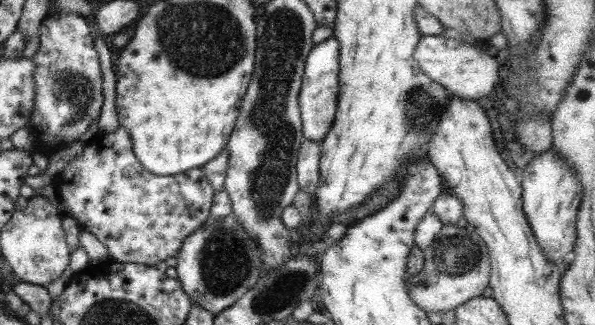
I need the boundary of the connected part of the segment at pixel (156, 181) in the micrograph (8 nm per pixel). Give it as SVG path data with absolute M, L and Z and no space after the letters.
M120 125L110 134L104 134L104 136L96 135L82 152L74 156L72 160L66 162L64 170L60 171L56 176L54 188L59 201L70 210L73 219L80 222L79 225L81 226L82 231L92 234L104 247L106 247L106 251L108 252L108 262L111 263L154 266L160 261L164 262L167 257L173 257L176 259L183 240L186 237L189 237L196 229L199 229L200 225L203 225L204 221L209 217L212 199L215 197L215 192L211 189L201 168L188 169L185 172L168 176L154 175L153 173L146 171L132 153L132 142L130 141L128 132Z

